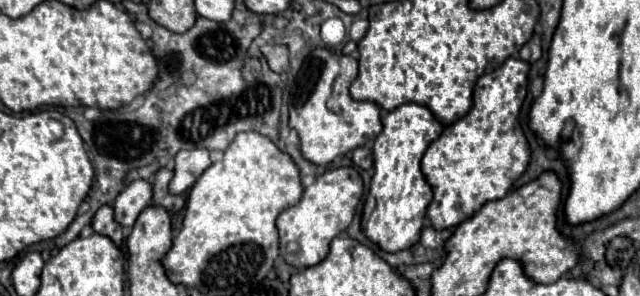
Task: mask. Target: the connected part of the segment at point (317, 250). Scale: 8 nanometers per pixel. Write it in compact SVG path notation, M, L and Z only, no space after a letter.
M336 167L322 173L310 187L304 189L304 195L298 205L284 209L278 215L278 233L280 233L280 253L284 261L296 269L312 267L324 261L330 249L330 241L348 229L354 219L354 211L362 199L364 181L352 167Z

